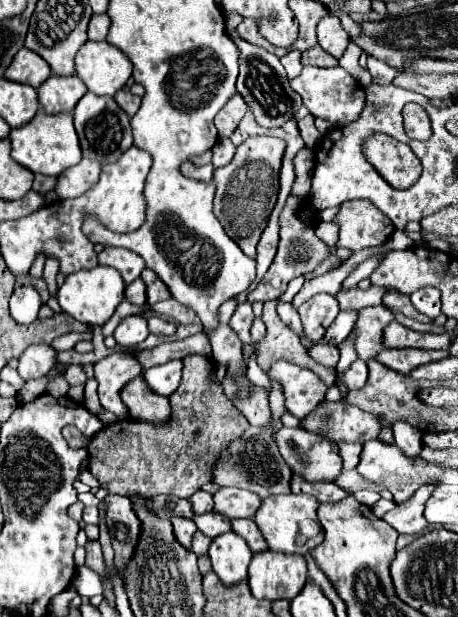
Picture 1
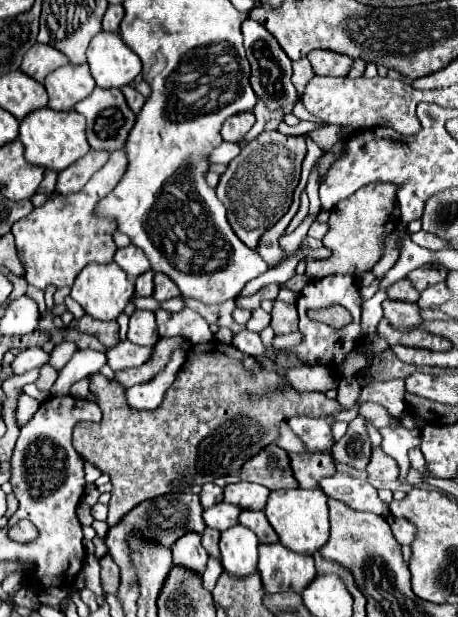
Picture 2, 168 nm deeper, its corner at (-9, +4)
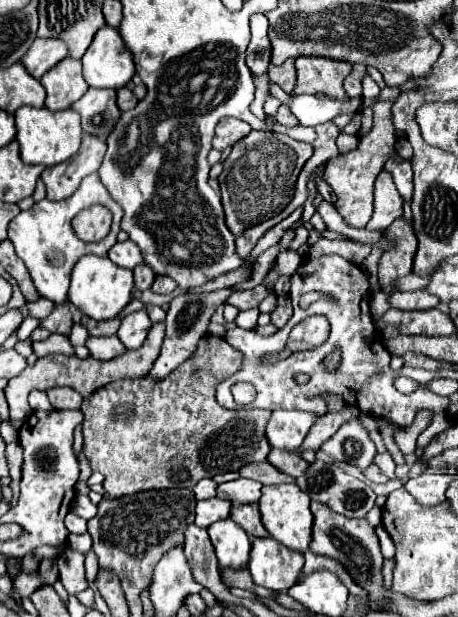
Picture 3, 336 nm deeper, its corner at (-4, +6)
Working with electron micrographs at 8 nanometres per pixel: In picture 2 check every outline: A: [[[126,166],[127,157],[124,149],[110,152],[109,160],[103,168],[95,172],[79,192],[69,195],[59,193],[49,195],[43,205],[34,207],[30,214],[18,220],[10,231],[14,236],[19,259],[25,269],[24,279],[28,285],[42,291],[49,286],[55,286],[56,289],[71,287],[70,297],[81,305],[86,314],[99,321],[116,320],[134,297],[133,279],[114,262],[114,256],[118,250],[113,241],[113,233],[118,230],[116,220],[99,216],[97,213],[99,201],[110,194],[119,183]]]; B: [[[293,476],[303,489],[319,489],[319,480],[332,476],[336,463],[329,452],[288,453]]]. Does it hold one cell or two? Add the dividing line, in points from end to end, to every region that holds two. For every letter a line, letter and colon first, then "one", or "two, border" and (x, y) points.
A: two, border (113, 261), (102, 263), (90, 261), (78, 273), (72, 283), (72, 287)
B: one

